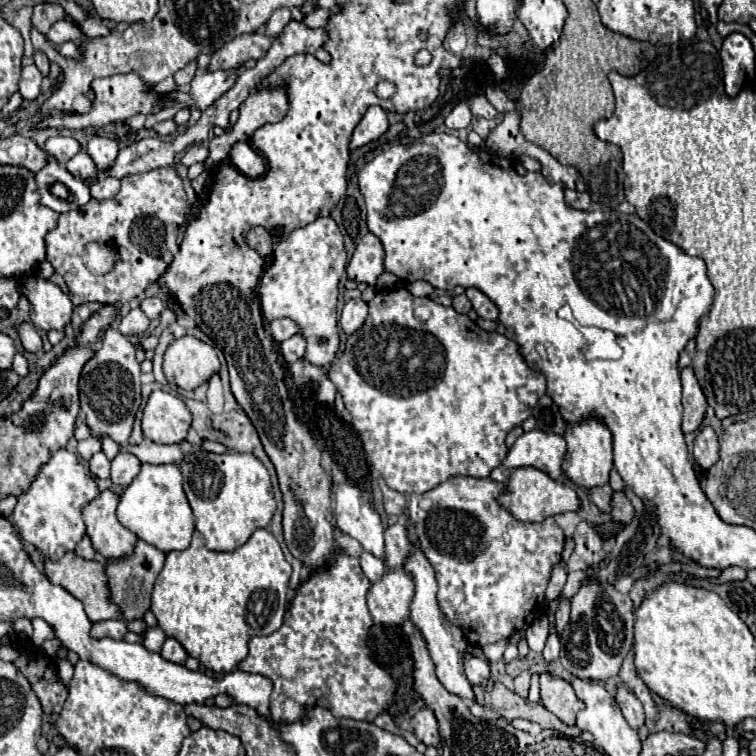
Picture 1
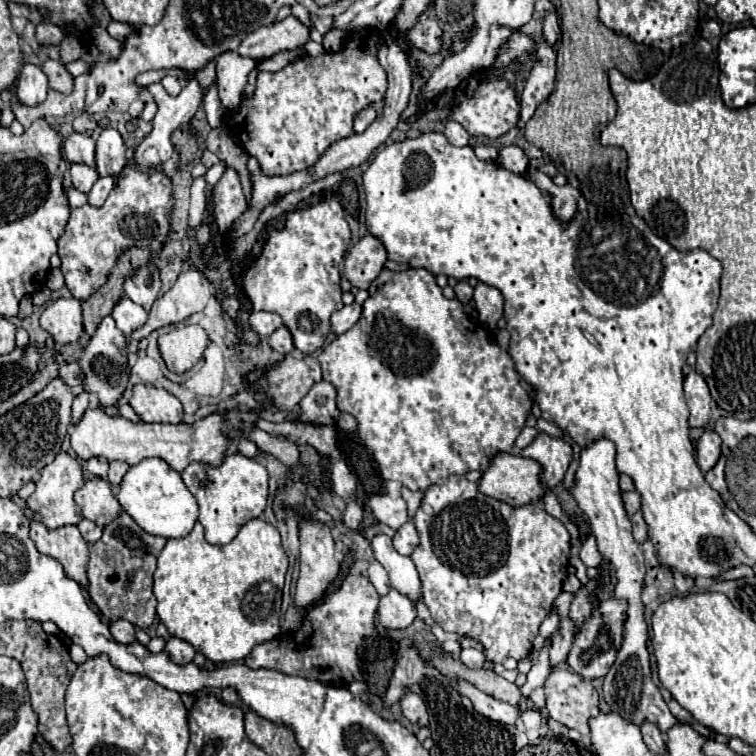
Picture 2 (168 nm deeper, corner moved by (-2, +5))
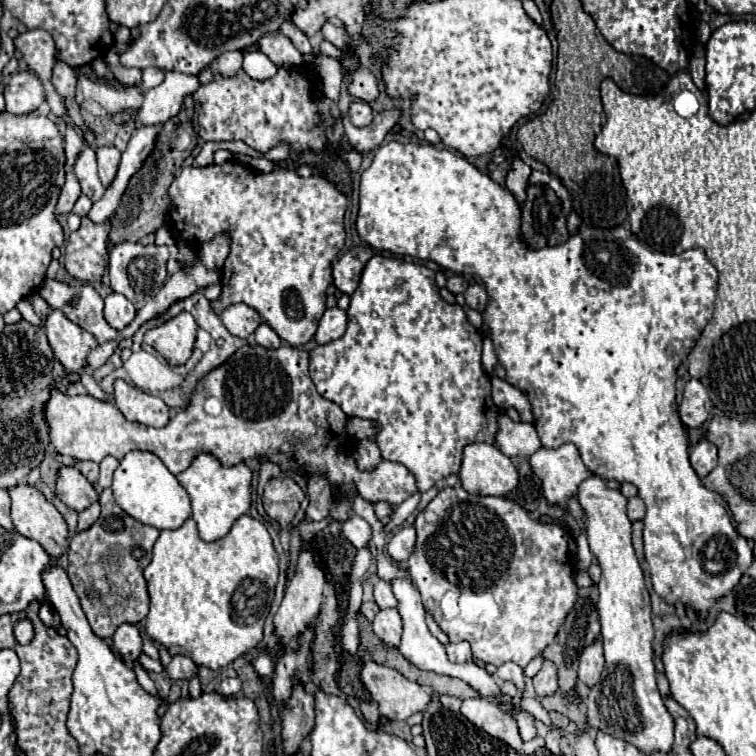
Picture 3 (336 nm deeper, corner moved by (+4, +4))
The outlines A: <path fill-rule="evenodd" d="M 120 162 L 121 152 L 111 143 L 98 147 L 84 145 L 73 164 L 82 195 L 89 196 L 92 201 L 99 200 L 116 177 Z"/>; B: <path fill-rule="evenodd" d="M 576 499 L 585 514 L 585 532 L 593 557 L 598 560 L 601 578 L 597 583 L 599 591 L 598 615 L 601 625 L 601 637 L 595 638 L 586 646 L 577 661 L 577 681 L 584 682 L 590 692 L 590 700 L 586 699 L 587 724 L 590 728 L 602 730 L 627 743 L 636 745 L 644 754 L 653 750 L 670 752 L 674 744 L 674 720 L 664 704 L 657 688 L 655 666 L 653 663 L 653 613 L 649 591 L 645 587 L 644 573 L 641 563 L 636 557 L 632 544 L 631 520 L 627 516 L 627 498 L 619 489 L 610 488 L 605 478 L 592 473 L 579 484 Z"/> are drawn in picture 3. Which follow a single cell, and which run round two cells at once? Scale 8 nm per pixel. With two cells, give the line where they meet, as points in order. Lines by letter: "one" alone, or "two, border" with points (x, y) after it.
A: two, border (95, 147), (96, 171), (101, 183), (105, 187)
B: two, border (601, 637), (604, 656), (603, 670), (599, 675), (598, 681), (588, 688)

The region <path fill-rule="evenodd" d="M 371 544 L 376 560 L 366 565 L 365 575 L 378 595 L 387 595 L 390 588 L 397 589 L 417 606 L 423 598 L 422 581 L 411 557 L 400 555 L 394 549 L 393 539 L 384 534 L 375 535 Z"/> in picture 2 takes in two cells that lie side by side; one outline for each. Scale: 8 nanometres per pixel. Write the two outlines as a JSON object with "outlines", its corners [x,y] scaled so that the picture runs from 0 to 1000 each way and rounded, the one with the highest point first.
{"outlines":[[[[496,708],[491,714],[496,742],[501,742],[515,762],[517,778],[540,790],[548,802],[560,791],[558,769],[544,737],[529,734],[512,708]]],[[[493,742],[484,747],[487,757],[483,755],[485,766],[492,771],[501,788],[512,787],[516,783],[517,772],[512,755],[505,750],[501,742]]]]}

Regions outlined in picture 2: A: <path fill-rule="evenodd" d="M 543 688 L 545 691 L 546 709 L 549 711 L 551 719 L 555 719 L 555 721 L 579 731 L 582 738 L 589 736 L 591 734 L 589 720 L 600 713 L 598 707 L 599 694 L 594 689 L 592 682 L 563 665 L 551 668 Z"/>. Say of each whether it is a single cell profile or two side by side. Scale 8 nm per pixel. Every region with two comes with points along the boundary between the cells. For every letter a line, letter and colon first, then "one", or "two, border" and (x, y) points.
A: one

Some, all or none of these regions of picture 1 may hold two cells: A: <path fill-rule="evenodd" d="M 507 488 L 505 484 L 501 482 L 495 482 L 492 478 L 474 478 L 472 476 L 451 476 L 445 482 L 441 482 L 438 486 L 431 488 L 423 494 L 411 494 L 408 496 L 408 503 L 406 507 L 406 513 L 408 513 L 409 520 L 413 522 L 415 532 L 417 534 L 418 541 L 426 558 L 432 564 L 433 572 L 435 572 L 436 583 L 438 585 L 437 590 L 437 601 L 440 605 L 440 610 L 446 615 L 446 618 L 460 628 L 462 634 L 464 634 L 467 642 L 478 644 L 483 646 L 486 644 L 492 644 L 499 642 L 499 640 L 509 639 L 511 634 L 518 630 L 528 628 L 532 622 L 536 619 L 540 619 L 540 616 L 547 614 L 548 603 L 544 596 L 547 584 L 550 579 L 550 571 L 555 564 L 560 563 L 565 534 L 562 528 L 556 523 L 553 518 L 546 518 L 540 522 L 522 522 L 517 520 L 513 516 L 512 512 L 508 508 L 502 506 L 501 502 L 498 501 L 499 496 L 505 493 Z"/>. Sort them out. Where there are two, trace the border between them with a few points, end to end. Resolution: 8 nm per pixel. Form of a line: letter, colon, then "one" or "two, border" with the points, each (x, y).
A: one

